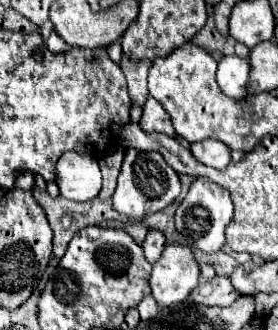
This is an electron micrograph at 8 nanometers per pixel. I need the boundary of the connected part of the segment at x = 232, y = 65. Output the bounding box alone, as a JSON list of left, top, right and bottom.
[216,56,250,98]

